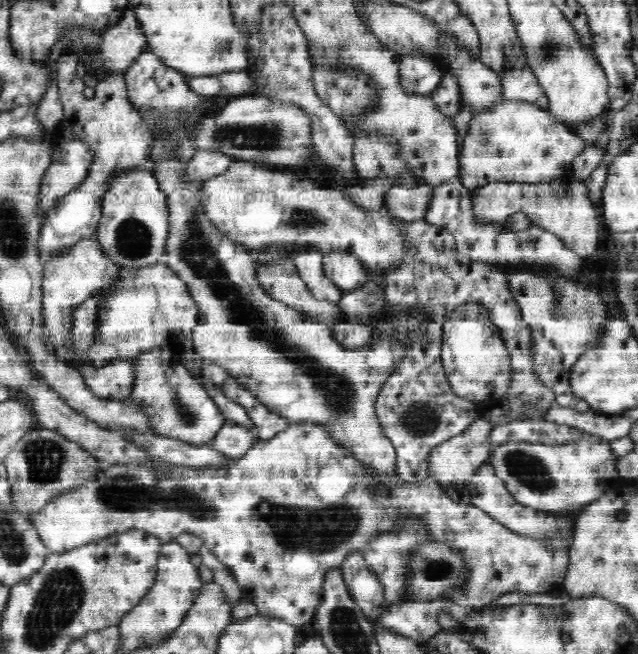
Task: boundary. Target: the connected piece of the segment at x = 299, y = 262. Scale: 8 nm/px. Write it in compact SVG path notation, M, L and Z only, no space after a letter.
M310 250L310 252L294 255L296 271L300 279L308 286L312 296L318 297L319 300L339 301L341 299L344 292L325 276L323 266L325 255L322 251Z

